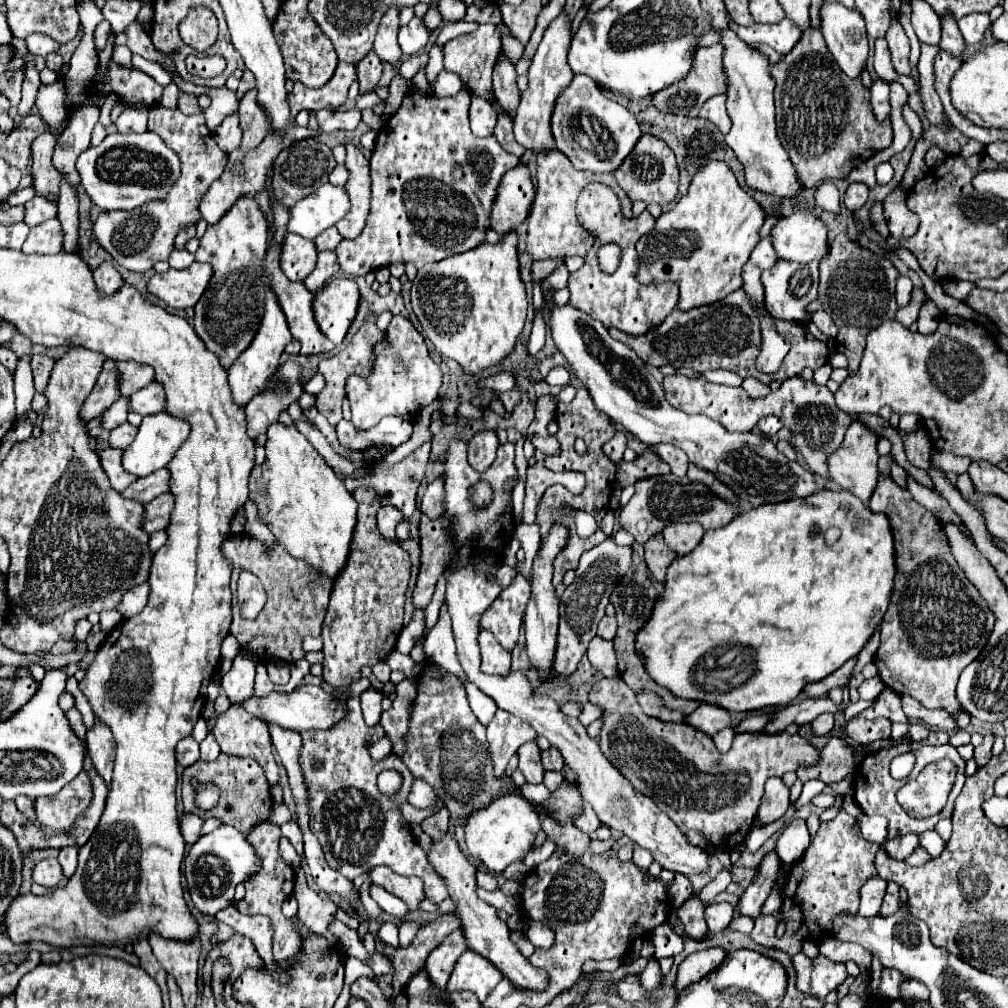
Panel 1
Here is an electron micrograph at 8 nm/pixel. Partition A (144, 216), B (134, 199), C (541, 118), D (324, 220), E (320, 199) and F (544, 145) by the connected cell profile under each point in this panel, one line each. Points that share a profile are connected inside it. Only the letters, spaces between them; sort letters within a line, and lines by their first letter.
A
B
C F
D E

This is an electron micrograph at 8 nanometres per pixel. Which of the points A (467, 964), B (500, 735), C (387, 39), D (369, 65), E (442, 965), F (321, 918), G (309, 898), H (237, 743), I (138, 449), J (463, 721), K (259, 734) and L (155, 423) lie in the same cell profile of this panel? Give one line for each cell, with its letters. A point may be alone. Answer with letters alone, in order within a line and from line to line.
A
B
C
D
E
F G
H K
I L
J

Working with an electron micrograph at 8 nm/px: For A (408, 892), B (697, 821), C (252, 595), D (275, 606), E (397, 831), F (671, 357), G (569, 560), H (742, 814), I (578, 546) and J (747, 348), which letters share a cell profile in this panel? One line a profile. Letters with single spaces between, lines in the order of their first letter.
A
B H
C
D
E
F J
G I

